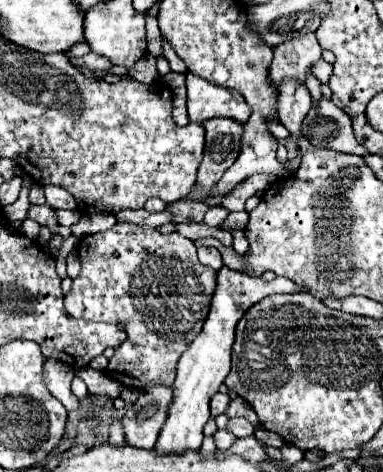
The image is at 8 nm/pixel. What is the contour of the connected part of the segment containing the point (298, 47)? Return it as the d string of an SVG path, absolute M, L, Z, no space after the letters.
M312 32L296 36L274 48L274 60L268 68L268 80L274 88L278 88L284 78L294 78L300 84L306 84L306 76L320 58L322 48Z

